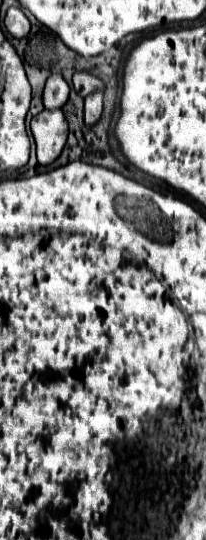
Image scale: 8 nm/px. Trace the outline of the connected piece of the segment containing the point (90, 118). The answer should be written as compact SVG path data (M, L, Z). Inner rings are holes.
M92 91L92 93L84 99L84 103L86 103L84 121L86 121L88 125L92 125L92 123L98 121L98 117L100 117L100 113L102 113L102 97L104 97L102 91Z

